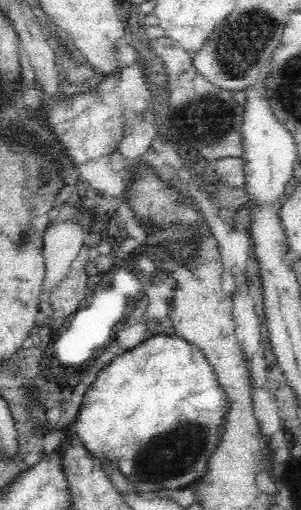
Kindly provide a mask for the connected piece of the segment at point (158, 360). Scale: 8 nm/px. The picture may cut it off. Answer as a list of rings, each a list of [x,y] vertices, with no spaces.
[[[159,333],[116,355],[104,370],[100,370],[68,431],[78,434],[96,459],[114,462],[137,490],[157,494],[166,489],[191,487],[206,474],[209,458],[223,440],[224,422],[229,409],[228,394],[218,382],[204,351],[180,336]]]

